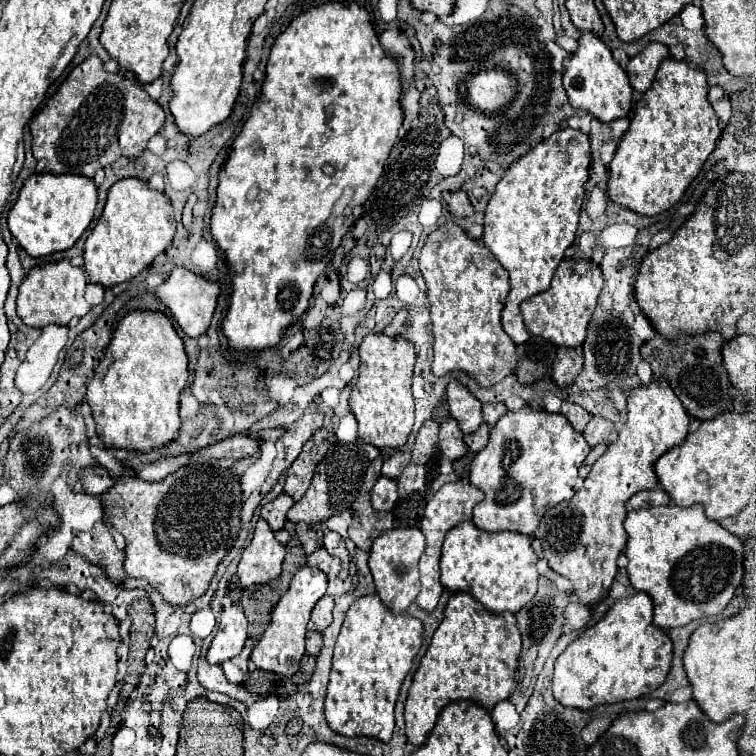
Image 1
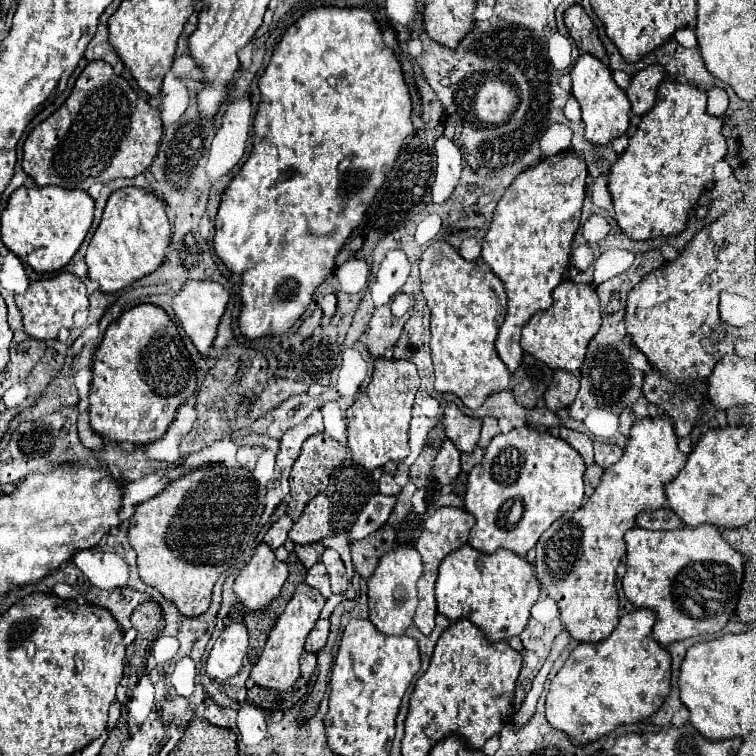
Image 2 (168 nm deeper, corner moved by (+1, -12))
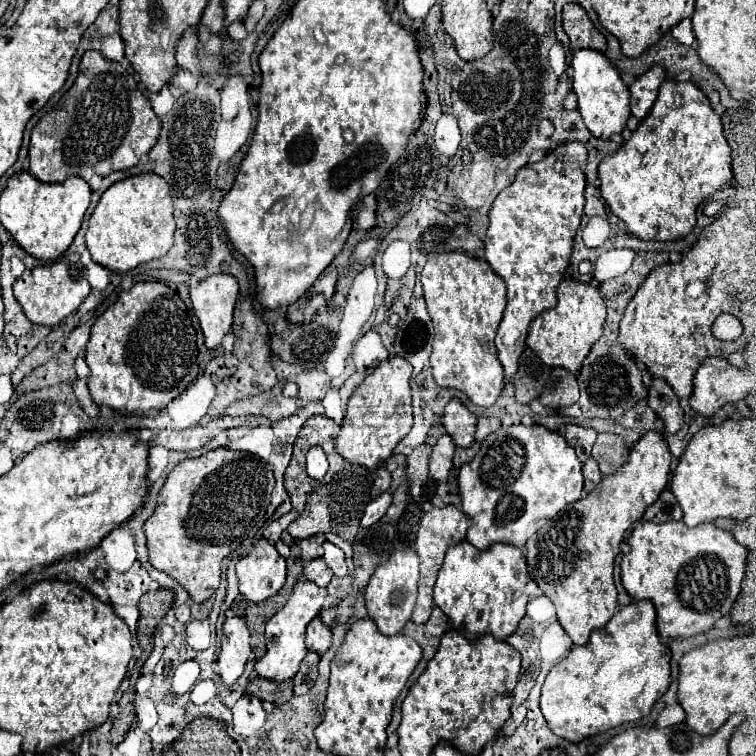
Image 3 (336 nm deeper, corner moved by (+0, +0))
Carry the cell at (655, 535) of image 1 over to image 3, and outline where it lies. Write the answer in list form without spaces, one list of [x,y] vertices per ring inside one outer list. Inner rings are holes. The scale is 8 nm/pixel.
[[[640,522],[628,540],[630,554],[622,558],[620,578],[626,592],[636,600],[650,600],[656,606],[656,628],[662,638],[690,638],[700,632],[708,632],[714,622],[726,616],[740,592],[740,582],[744,578],[746,566],[746,548],[734,540],[726,530],[716,528],[714,524],[700,524],[688,528],[684,522]]]

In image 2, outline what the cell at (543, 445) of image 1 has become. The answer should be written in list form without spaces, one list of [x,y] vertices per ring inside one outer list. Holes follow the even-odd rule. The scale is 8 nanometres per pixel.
[[[529,426],[497,434],[489,442],[483,462],[467,478],[465,510],[477,520],[469,534],[469,546],[485,554],[507,548],[525,556],[557,518],[581,506],[583,474],[581,454],[563,438]]]

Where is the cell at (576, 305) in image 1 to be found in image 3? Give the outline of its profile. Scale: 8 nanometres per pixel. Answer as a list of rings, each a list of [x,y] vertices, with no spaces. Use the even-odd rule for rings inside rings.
[[[562,280],[556,294],[558,304],[532,320],[526,344],[544,364],[552,368],[564,368],[570,374],[578,374],[582,360],[590,352],[592,344],[602,336],[606,304],[596,286],[576,280]]]

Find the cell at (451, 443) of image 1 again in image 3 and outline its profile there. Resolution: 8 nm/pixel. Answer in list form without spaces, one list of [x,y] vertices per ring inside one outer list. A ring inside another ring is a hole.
[[[444,434],[436,446],[432,448],[432,456],[430,456],[430,462],[428,462],[428,472],[430,477],[435,482],[446,482],[448,480],[448,472],[452,468],[452,456],[454,456],[454,442],[448,434]]]

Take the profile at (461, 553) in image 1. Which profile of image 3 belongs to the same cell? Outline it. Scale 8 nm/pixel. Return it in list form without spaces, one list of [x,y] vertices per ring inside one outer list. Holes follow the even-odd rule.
[[[464,540],[446,552],[434,584],[434,604],[450,618],[454,630],[464,630],[468,640],[476,640],[484,634],[506,640],[516,632],[518,620],[526,614],[528,596],[524,594],[524,586],[528,580],[526,560],[520,548],[494,544],[488,550],[478,550]]]

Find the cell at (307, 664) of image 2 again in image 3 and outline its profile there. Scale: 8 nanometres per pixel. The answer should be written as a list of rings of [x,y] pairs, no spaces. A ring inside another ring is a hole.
[[[308,652],[300,664],[300,670],[298,674],[294,676],[292,684],[294,684],[294,694],[300,696],[300,694],[306,694],[314,682],[316,682],[316,676],[318,676],[318,660],[320,656],[316,652]]]

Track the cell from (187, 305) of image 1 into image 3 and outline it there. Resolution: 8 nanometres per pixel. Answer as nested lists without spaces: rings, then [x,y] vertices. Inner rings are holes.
[[[214,274],[190,288],[190,300],[204,332],[206,348],[214,350],[232,328],[238,280],[230,274]]]

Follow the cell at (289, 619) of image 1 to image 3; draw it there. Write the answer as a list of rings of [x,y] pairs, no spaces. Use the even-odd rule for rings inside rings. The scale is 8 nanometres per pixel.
[[[300,578],[296,582],[294,592],[288,598],[288,602],[284,604],[284,608],[278,610],[266,622],[266,654],[256,662],[256,672],[260,678],[284,682],[284,680],[290,680],[296,676],[302,658],[308,654],[308,650],[304,646],[306,626],[310,624],[312,618],[316,618],[320,614],[324,602],[326,602],[326,596],[328,596],[326,588],[320,588],[314,582],[308,582],[304,578]]]

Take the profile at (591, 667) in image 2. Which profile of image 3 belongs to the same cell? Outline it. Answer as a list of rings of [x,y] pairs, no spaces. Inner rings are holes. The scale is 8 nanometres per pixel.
[[[634,600],[632,604],[622,606],[620,612],[616,612],[614,618],[596,634],[600,640],[588,640],[586,646],[572,646],[570,654],[550,670],[542,686],[540,710],[544,720],[556,736],[568,742],[582,742],[594,734],[648,716],[652,706],[670,686],[670,648],[656,632],[656,610],[650,600]]]

